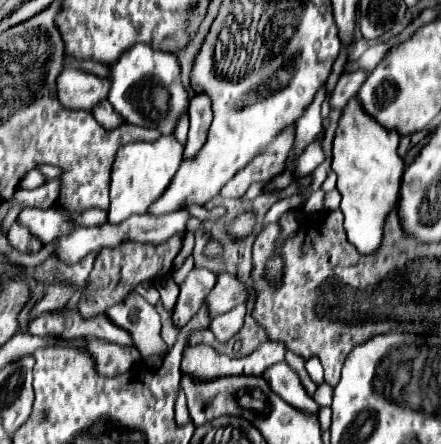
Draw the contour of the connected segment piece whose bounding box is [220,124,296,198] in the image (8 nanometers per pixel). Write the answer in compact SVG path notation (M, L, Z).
M288 124L266 148L262 148L262 152L248 166L244 166L220 190L220 196L240 198L240 196L246 194L246 190L254 182L268 182L274 176L278 176L286 166L288 152L290 152L290 148L294 144L294 134L296 134L296 124Z

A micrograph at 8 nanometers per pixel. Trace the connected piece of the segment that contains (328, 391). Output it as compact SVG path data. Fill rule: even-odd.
M326 382L318 386L316 394L314 394L314 400L320 404L320 406L330 406L332 404L332 386L328 386Z

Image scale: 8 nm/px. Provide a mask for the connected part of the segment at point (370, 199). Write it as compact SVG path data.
M352 98L342 110L332 148L332 170L338 174L336 188L342 196L340 210L344 214L348 242L362 254L376 252L380 248L386 216L398 208L404 174L404 160L396 154L398 138L398 132L388 132L372 120L362 110L358 98Z

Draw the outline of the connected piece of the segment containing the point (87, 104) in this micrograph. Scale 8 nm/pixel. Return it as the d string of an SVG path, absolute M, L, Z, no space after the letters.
M66 66L58 76L56 96L60 104L66 108L92 110L94 104L106 98L108 88L110 88L108 80Z

